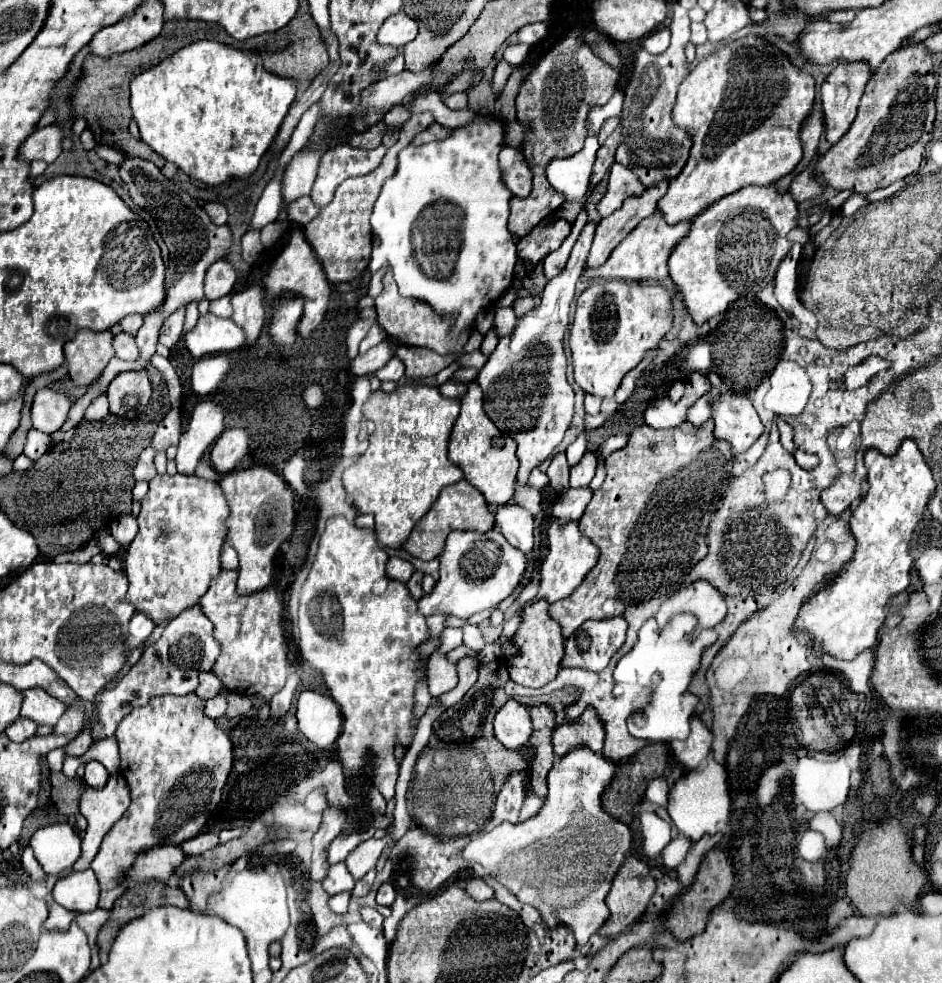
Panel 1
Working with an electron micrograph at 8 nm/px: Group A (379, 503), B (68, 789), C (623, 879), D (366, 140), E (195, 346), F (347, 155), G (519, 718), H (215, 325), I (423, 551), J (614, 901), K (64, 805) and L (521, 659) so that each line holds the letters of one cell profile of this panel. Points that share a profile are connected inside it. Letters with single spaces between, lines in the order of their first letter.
A
B K
C J
D
E H
F
G
I
L

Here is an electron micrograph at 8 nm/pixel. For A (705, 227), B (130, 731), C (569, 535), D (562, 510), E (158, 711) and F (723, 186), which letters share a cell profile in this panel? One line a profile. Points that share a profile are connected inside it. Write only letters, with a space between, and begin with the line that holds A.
A
B E
C
D
F

